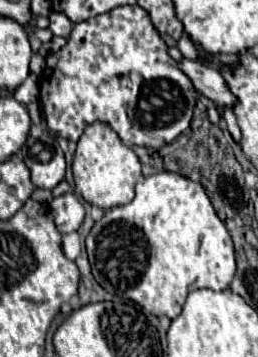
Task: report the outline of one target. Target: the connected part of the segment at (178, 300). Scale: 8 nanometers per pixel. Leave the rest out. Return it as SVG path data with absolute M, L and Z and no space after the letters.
M170 171L140 177L136 183L136 197L126 205L108 209L96 227L90 229L86 237L86 251L92 275L102 289L138 303L144 311L156 317L178 317L190 291L224 291L236 273L232 239L224 223L218 219L206 191L200 183Z

